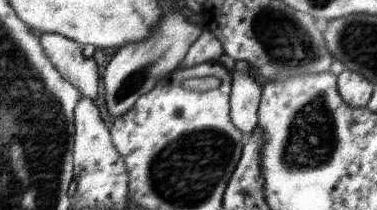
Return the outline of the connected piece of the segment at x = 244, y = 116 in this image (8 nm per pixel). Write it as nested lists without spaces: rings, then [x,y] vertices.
[[[233,70],[230,92],[231,122],[243,135],[251,134],[258,126],[257,111],[261,100],[261,86],[249,72]]]

